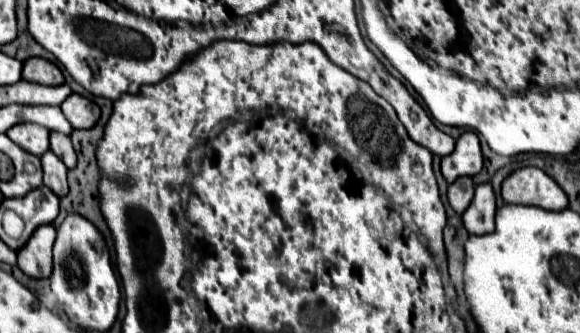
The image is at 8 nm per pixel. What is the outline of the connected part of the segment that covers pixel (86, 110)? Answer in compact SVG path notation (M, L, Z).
M70 94L64 102L62 102L62 112L68 118L68 122L72 124L72 128L82 128L88 130L90 126L94 126L100 118L100 108L96 102L80 96L80 94Z

